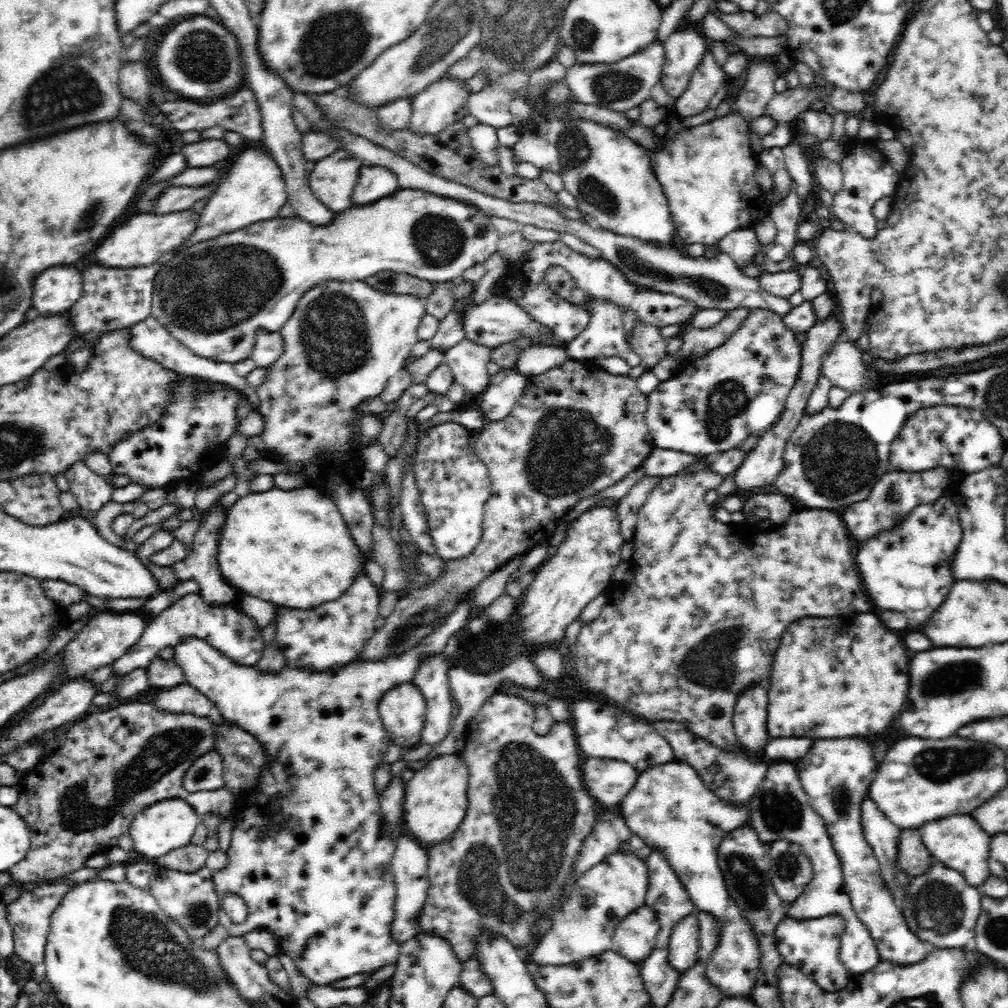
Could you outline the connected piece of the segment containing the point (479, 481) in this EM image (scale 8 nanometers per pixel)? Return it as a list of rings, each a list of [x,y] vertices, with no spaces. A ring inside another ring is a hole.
[[[446,422],[428,430],[418,446],[414,473],[419,500],[426,509],[437,557],[447,562],[467,558],[480,544],[484,504],[492,495],[490,471],[474,455],[472,437],[466,427]]]

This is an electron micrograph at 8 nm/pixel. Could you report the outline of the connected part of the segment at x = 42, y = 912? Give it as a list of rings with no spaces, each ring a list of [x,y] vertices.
[[[69,881],[47,882],[43,887],[27,892],[25,898],[18,898],[6,907],[6,923],[12,929],[14,940],[13,951],[20,959],[24,959],[34,966],[42,962],[45,957],[47,935],[51,928],[51,918],[57,907],[61,904],[63,896],[70,890],[73,884]]]

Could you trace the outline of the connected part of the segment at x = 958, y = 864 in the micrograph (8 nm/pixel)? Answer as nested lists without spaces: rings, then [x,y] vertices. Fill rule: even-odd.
[[[956,814],[940,818],[917,829],[929,855],[948,868],[958,871],[970,886],[979,888],[992,876],[988,864],[991,836],[972,815]]]

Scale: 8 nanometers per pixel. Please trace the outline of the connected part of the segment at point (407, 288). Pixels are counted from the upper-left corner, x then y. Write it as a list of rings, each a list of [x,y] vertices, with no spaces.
[[[392,271],[378,272],[363,280],[378,292],[386,294],[410,293],[418,297],[425,298],[436,285],[436,282],[426,282],[408,274],[396,273]]]

